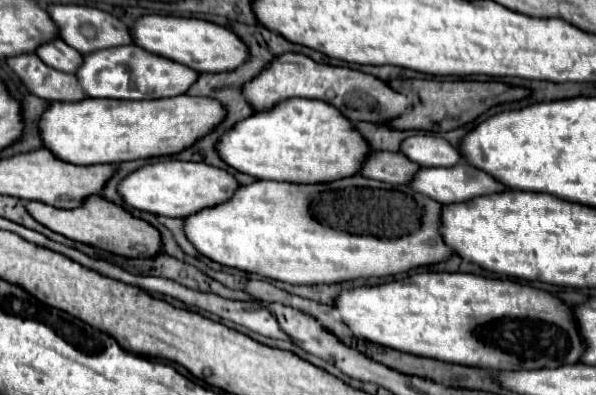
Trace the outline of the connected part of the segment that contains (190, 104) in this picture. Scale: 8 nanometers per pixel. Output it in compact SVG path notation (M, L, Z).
M179 95L151 101L55 101L45 107L37 127L43 147L53 151L57 159L75 165L95 165L179 153L181 149L193 145L201 135L209 133L211 127L219 121L221 107L217 107L213 99L193 99L189 95Z

